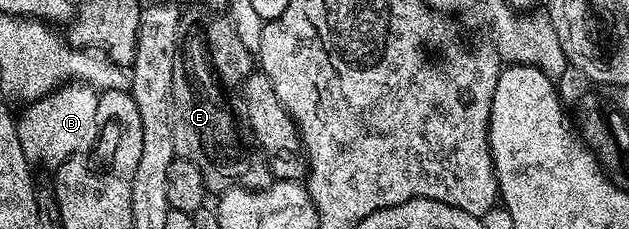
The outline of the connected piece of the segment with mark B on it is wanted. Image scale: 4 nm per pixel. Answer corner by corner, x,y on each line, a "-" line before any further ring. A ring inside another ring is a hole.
67,83
52,94
34,100
17,120
17,137
20,139
25,159
33,168
44,167
56,171
58,167
69,162
74,153
91,147
100,134
98,122
97,90
87,87
85,83

